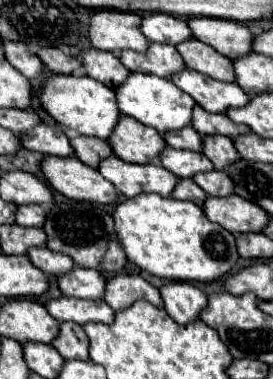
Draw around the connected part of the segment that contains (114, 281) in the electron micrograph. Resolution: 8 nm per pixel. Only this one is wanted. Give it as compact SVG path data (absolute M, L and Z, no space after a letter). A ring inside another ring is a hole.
M117 275L105 283L105 301L115 311L129 307L133 299L145 299L157 307L163 307L159 291L139 275Z

